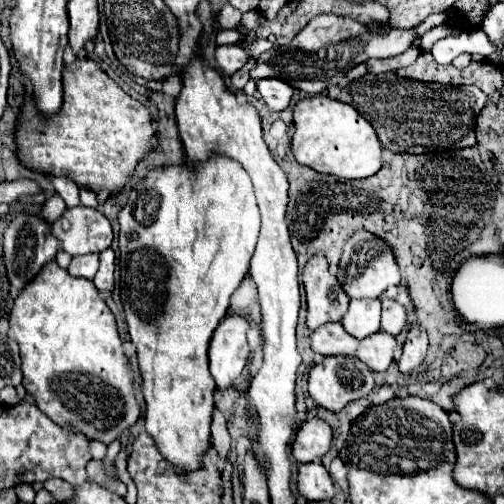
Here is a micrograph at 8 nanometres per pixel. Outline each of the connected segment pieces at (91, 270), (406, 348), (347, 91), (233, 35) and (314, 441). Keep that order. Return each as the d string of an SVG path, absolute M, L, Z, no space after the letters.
M77 255L71 259L67 271L75 277L85 277L85 279L93 279L95 273L99 269L99 255Z
M411 325L407 333L407 341L403 345L403 355L399 359L399 369L403 373L419 367L423 363L427 351L427 333L421 325Z
M397 73L363 75L341 89L339 101L353 107L373 125L381 147L393 153L431 153L473 147L475 117L487 102L485 95L473 85L441 85L403 79Z
M221 29L217 33L217 45L225 45L225 43L239 43L241 41L241 33L237 29Z
M309 417L299 425L299 431L291 445L291 453L297 459L297 463L321 461L321 457L329 451L329 445L331 427L319 417Z

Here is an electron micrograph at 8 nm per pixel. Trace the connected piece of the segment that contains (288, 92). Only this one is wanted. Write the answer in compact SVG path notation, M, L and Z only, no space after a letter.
M259 79L257 91L261 93L263 101L271 111L283 111L287 109L295 89L289 83L283 83L281 79Z

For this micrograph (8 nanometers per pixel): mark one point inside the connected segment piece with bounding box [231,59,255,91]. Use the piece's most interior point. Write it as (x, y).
(238, 80)

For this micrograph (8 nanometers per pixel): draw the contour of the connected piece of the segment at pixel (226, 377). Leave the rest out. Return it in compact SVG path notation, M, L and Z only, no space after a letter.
M239 313L227 315L213 331L209 343L209 367L219 389L227 389L241 375L247 357L249 319Z

